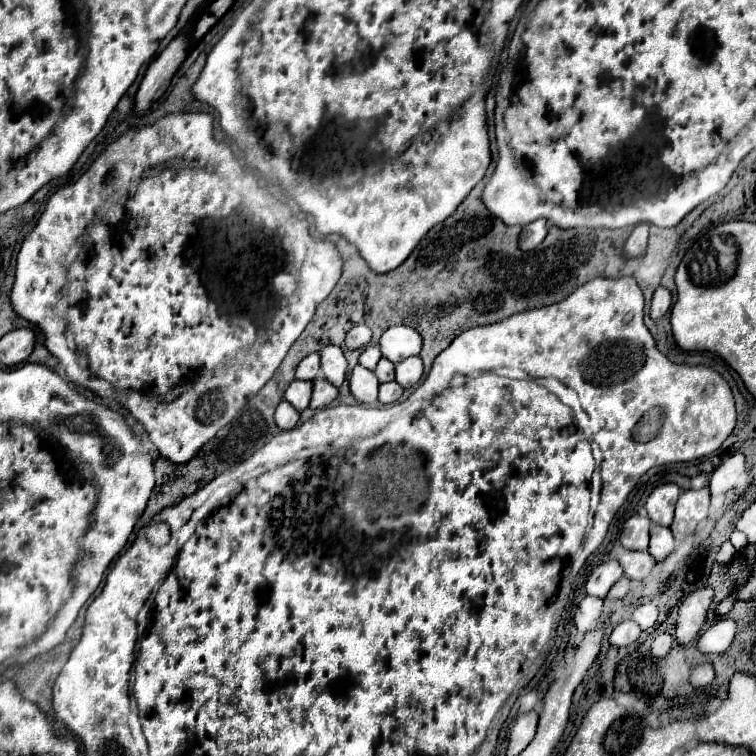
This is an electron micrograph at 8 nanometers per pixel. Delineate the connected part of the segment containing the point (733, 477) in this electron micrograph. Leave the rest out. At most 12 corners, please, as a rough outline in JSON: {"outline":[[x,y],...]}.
{"outline":[[743,454],[729,458],[715,470],[709,484],[711,494],[735,490],[747,474]]}

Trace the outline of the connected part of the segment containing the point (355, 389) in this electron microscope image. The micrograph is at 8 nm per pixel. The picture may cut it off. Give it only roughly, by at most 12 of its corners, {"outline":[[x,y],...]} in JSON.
{"outline":[[355,366],[349,390],[363,404],[377,402],[377,378]]}

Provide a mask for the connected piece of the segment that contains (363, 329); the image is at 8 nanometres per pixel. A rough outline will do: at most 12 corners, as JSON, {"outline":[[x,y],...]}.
{"outline":[[353,326],[345,336],[349,350],[363,348],[371,340],[367,326]]}

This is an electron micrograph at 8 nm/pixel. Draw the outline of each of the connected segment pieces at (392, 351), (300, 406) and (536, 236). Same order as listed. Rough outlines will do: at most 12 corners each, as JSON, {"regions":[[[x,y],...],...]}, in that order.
{"regions":[[[391,326],[379,348],[393,364],[417,356],[421,336],[409,326]],[[293,380],[285,400],[303,412],[311,400],[311,382]],[[547,220],[523,226],[521,250],[533,250],[547,236]]]}

